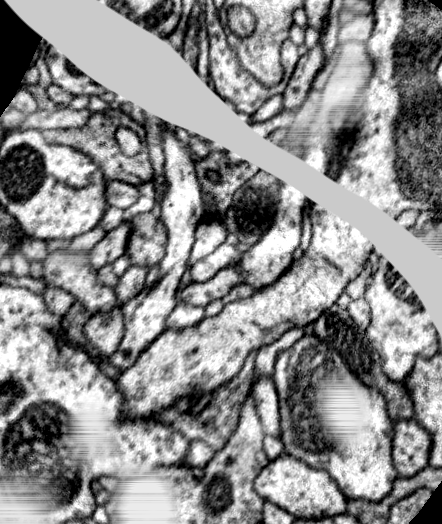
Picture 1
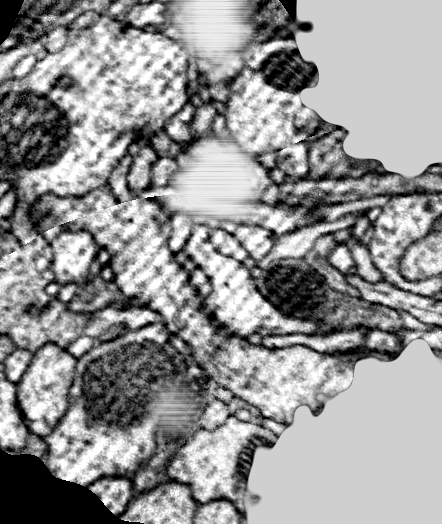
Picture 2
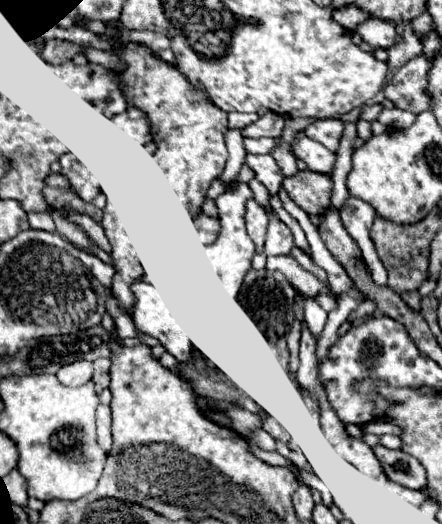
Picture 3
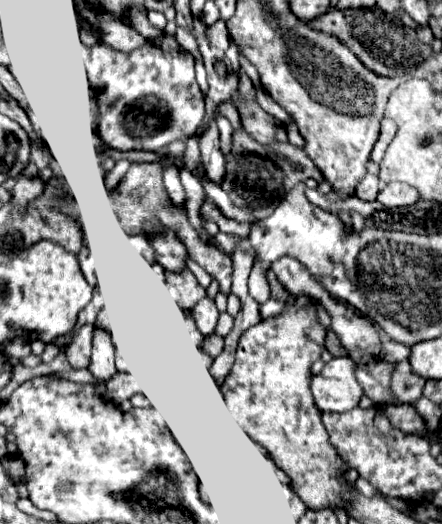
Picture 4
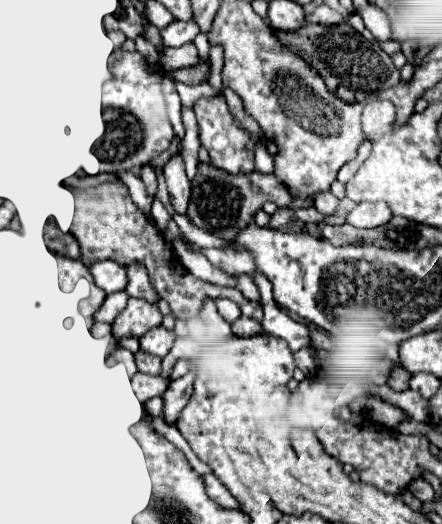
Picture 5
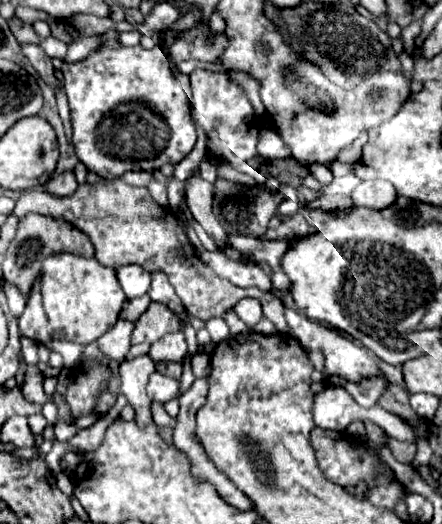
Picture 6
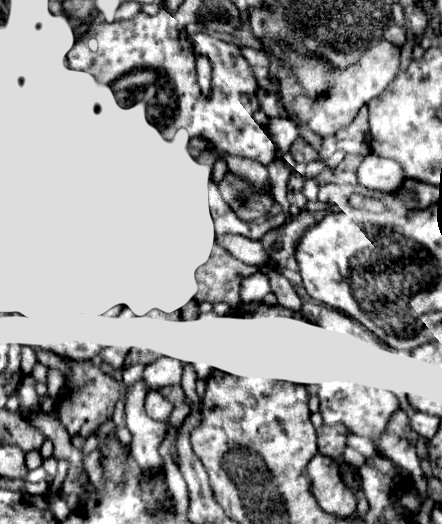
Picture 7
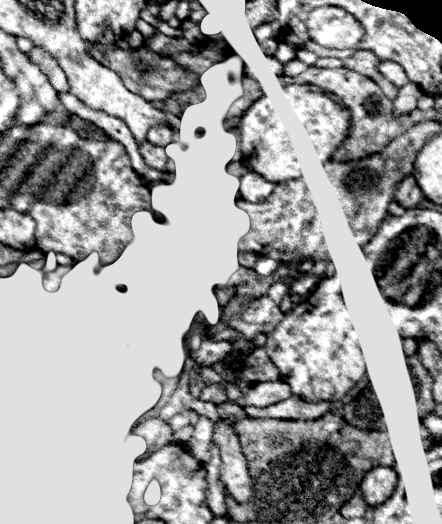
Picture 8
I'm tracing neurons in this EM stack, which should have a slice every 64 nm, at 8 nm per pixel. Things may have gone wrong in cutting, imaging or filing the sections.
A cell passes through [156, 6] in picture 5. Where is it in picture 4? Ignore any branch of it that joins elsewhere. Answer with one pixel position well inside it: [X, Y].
[197, 0]

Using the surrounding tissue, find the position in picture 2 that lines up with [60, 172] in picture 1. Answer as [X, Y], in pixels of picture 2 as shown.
[295, 107]

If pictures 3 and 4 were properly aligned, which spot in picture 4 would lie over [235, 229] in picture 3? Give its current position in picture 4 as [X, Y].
[261, 264]

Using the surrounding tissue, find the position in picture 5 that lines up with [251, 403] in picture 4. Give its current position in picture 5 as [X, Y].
[212, 425]

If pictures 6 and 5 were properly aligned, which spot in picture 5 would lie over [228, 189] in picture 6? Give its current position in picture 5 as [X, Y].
[209, 190]

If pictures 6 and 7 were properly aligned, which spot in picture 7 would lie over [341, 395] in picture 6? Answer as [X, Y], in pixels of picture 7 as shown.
[340, 422]

